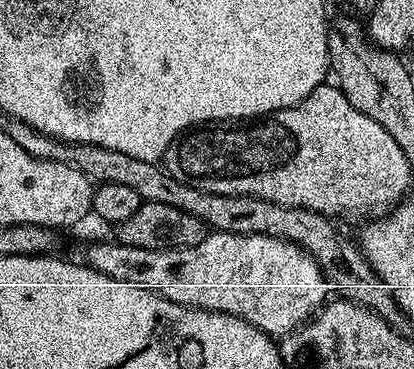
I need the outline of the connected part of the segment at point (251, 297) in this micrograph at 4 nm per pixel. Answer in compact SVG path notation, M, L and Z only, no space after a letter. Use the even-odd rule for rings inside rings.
M209 231L198 246L162 250L142 250L119 242L92 244L82 260L110 278L134 282L170 302L240 316L276 338L307 323L328 298L328 283L315 257L289 240L264 234Z

